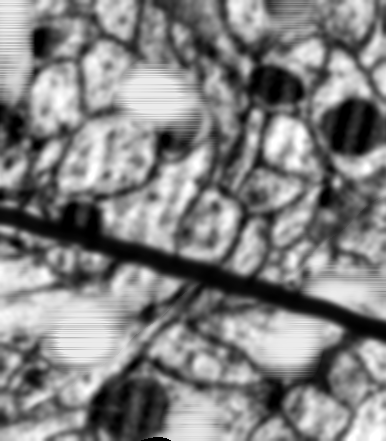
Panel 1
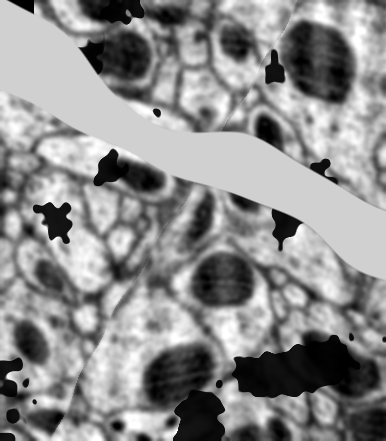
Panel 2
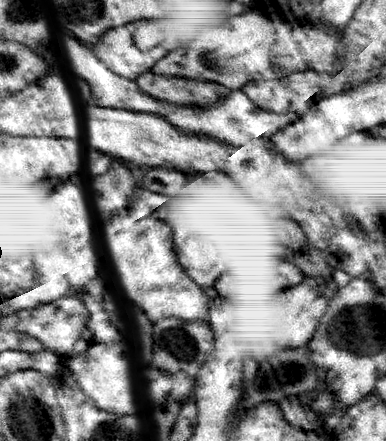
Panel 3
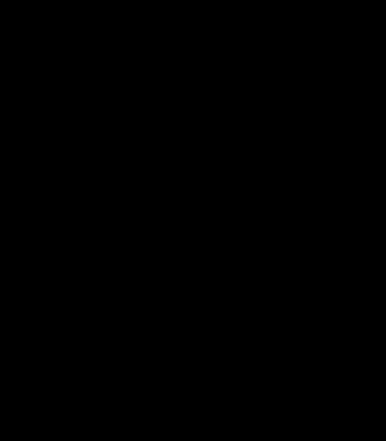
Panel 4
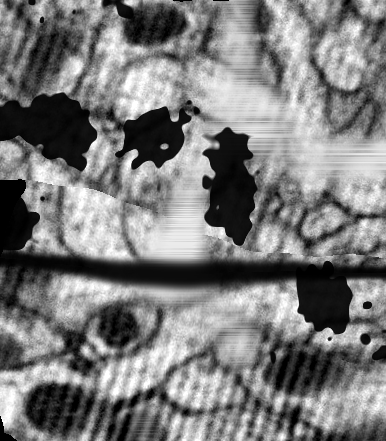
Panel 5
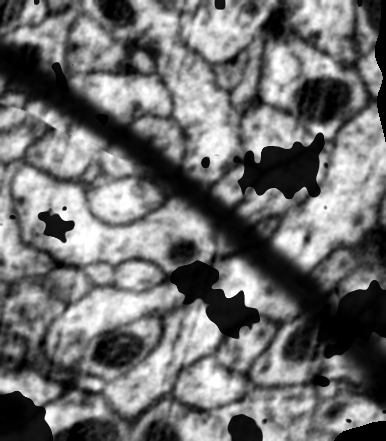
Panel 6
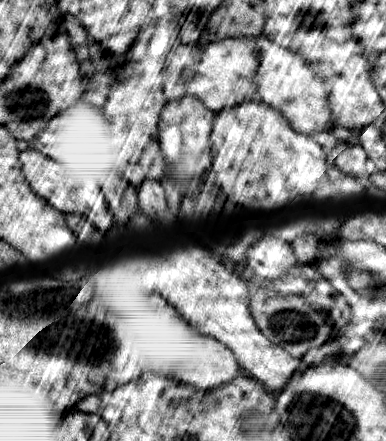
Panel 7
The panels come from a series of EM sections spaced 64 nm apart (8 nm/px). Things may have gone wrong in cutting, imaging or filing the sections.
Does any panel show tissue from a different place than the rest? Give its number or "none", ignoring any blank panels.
2

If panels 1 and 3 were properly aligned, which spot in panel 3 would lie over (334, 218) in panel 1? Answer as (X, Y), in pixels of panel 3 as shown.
(335, 239)

